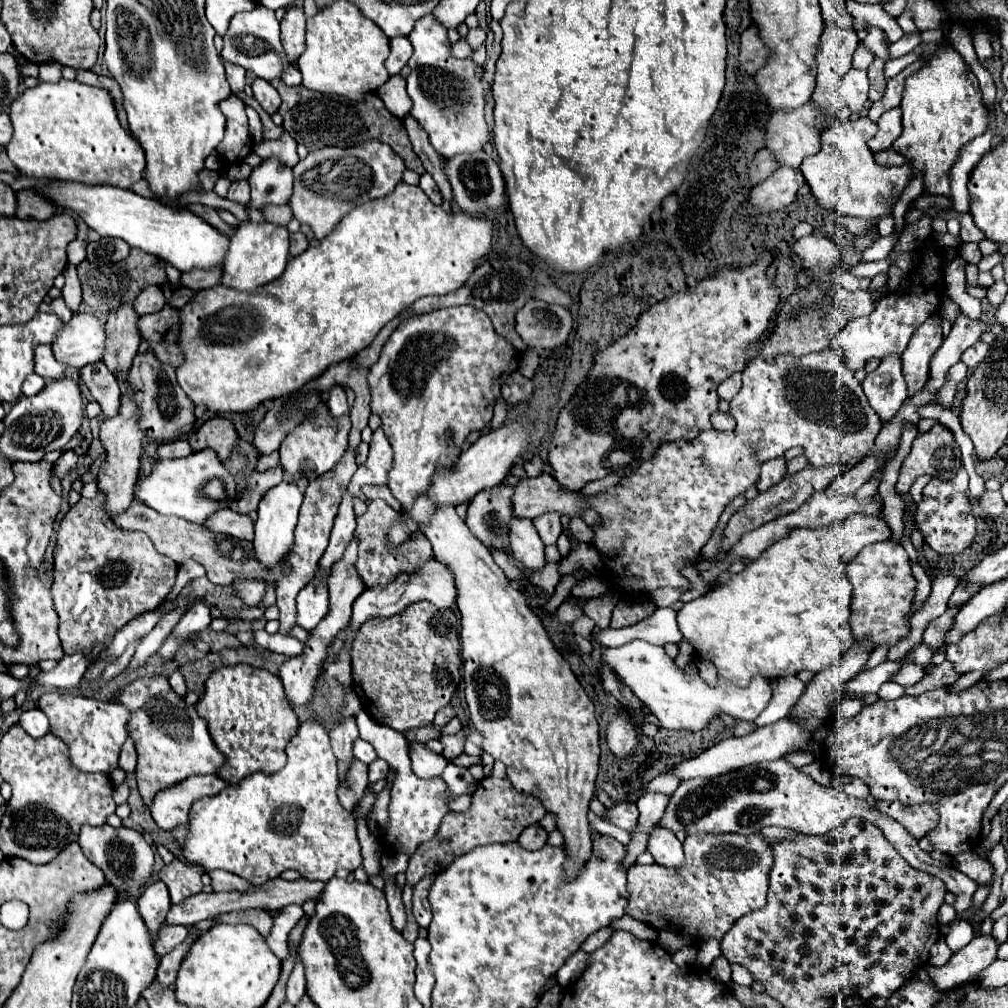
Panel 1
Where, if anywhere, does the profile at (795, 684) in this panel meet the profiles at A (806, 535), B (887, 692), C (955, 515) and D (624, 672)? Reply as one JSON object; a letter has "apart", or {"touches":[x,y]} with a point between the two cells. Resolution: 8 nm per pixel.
{"A":{"touches":[784,676]},"B":"apart","C":"apart","D":{"touches":[768,701]}}

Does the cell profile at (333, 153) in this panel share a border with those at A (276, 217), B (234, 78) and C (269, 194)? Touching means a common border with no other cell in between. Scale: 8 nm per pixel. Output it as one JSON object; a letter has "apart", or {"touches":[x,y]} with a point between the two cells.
{"A":{"touches":[291,209]},"B":"apart","C":{"touches":[293,185]}}

